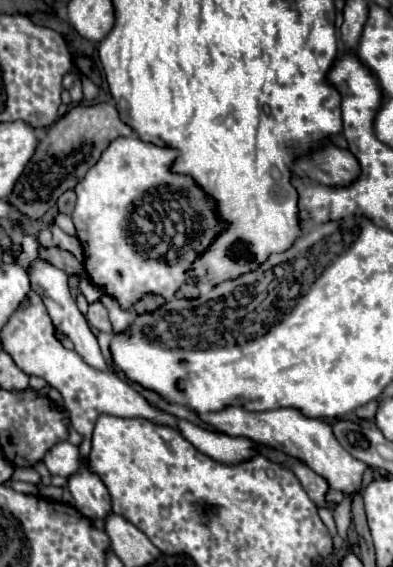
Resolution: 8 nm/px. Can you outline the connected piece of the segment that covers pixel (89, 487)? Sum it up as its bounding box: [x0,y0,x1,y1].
[68,463,112,519]

